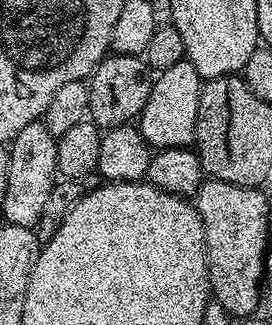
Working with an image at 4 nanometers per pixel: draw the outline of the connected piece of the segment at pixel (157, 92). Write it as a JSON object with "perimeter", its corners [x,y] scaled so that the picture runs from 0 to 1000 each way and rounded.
{"perimeter":[[[673,185],[629,209],[588,218],[563,243],[555,295],[511,354],[518,415],[548,434],[551,452],[713,446],[724,418],[724,360],[732,357],[732,295],[746,246],[710,200]]]}

